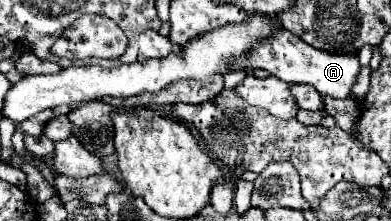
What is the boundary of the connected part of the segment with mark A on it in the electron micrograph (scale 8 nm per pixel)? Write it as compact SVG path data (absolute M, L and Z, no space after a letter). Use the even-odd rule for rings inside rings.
M289 30L275 32L269 40L263 40L257 48L253 48L253 52L249 52L249 56L241 58L237 66L247 70L263 68L287 84L311 84L319 94L327 94L339 100L351 98L351 88L355 86L361 72L357 52L323 52L305 44Z

